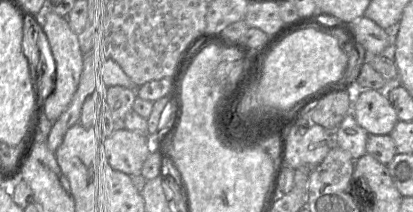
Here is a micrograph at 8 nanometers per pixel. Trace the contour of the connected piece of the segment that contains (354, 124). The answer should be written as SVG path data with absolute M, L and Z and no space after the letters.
M349 112L336 128L335 144L348 151L354 160L367 153L368 132L359 125L354 113Z

